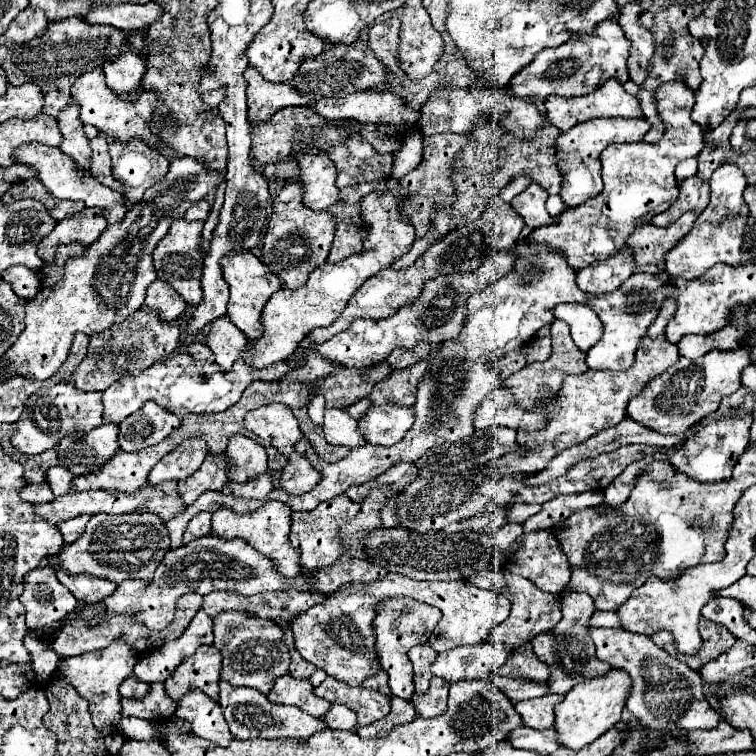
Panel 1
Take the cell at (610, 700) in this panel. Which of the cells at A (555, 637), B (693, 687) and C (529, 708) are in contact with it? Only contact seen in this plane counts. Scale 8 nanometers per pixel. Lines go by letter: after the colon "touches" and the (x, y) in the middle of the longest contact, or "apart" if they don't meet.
A: touches (589, 679)
B: touches (630, 681)
C: touches (554, 712)

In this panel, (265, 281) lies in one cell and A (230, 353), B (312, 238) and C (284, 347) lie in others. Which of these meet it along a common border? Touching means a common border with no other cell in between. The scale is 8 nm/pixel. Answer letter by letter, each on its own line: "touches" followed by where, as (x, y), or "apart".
A: touches (236, 326)
B: touches (271, 272)
C: touches (261, 313)

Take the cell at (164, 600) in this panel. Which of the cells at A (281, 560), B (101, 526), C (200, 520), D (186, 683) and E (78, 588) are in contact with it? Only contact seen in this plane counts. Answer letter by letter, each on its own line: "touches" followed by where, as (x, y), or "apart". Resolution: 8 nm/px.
A: touches (257, 552)
B: touches (152, 574)
C: touches (195, 538)
D: apart
E: touches (110, 594)

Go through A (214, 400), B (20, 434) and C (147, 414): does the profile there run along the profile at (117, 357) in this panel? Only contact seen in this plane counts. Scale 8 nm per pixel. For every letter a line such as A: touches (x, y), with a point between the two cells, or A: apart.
A: touches (140, 372)
B: touches (85, 390)
C: apart

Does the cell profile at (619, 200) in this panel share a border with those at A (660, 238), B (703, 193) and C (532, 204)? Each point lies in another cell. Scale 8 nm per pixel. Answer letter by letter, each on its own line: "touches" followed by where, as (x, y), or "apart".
A: touches (635, 229)
B: touches (669, 207)
C: touches (540, 226)

